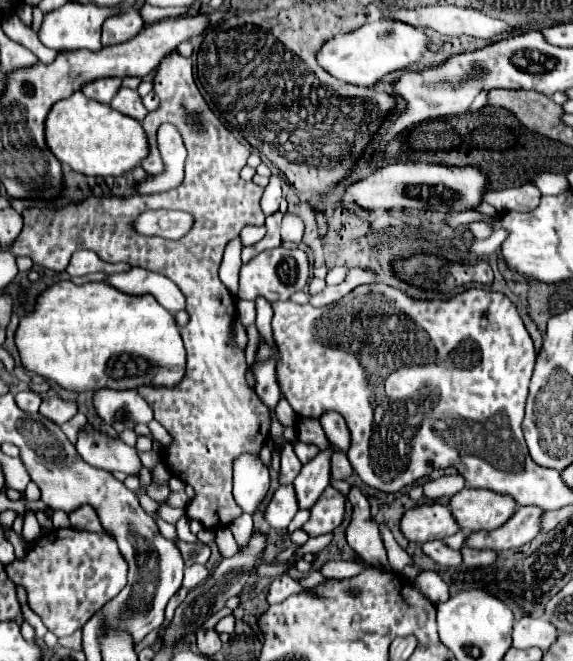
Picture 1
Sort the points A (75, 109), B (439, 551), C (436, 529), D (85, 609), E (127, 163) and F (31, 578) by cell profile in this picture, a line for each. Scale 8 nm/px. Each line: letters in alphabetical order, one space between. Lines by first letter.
A E
B
C
D F

